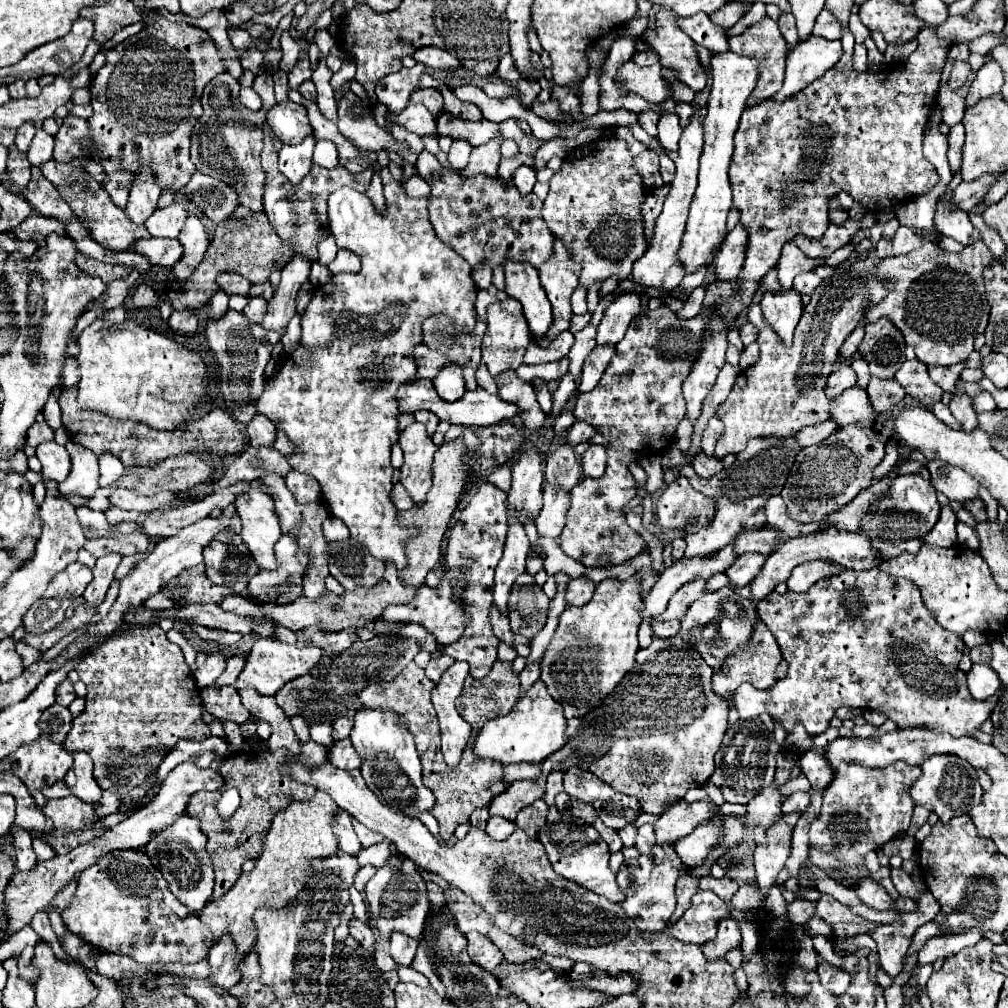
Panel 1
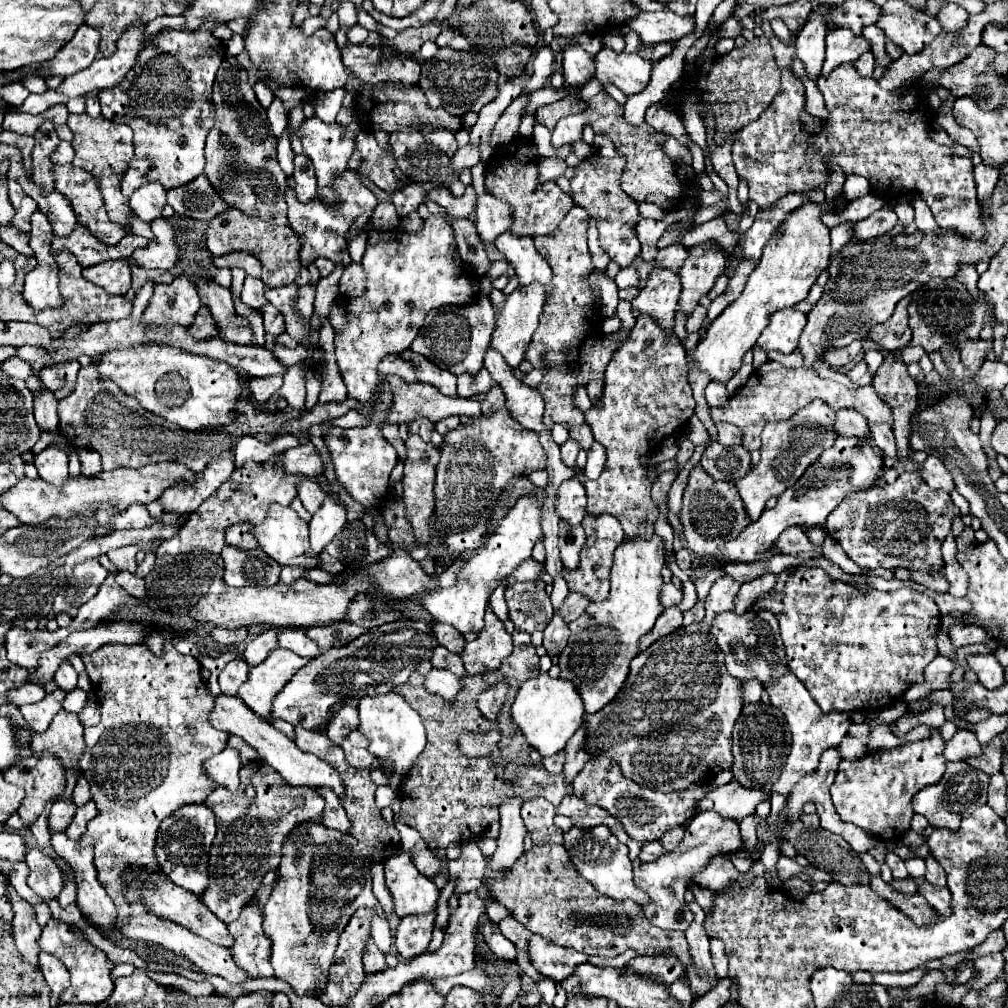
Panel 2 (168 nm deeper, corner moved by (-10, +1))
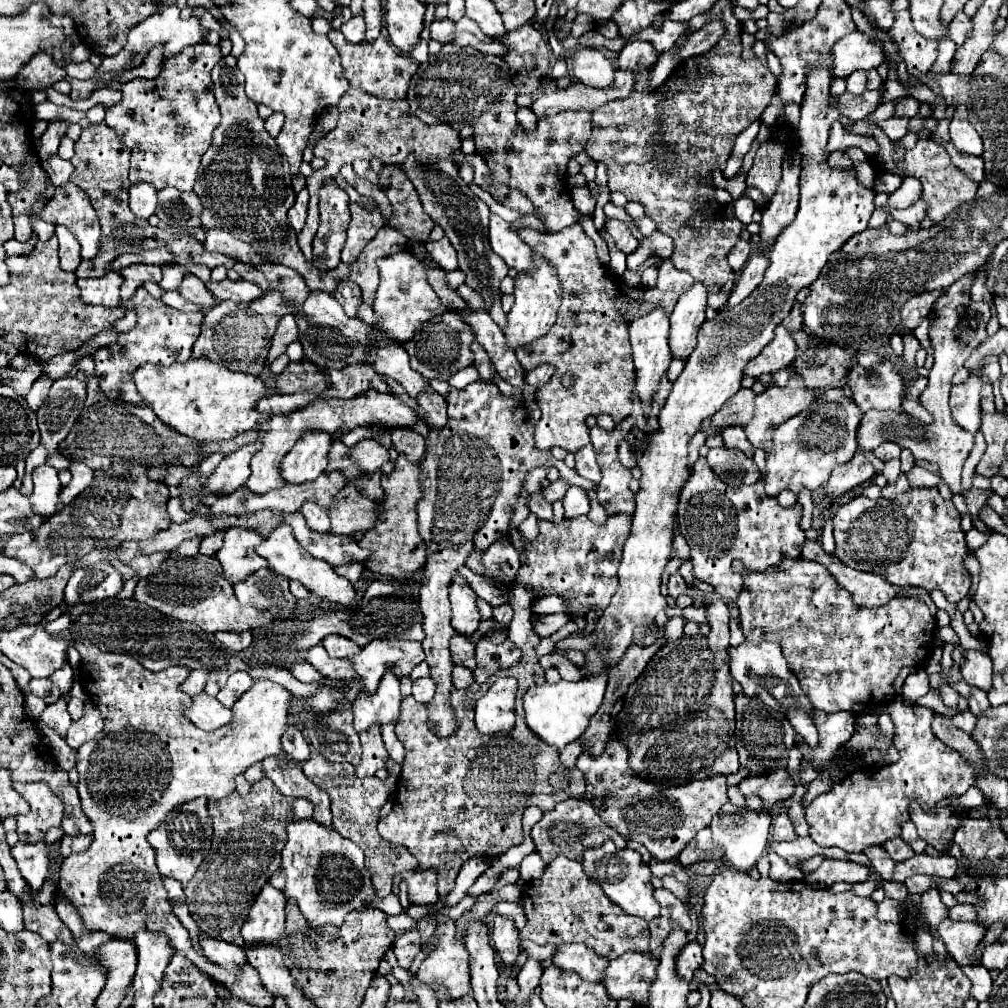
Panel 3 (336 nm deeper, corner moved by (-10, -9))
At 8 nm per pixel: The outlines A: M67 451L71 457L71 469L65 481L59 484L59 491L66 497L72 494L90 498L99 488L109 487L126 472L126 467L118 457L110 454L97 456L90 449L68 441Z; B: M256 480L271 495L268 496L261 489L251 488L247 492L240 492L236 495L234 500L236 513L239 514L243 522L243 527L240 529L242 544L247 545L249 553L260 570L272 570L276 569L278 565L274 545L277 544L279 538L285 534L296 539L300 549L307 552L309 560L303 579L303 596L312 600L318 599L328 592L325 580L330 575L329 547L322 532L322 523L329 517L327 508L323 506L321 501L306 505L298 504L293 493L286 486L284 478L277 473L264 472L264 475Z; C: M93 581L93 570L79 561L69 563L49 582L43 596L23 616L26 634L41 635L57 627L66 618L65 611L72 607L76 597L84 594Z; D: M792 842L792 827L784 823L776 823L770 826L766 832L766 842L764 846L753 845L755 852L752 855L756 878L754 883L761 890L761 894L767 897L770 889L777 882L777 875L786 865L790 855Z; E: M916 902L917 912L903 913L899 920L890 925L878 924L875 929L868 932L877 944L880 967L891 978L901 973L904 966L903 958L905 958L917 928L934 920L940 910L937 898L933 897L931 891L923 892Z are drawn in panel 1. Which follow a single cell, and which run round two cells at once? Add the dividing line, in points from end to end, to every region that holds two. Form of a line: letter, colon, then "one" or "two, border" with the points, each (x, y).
A: two, border (98, 456), (98, 485), (100, 487)
B: two, border (270, 495), (275, 516), (283, 533)
C: one
D: one
E: one

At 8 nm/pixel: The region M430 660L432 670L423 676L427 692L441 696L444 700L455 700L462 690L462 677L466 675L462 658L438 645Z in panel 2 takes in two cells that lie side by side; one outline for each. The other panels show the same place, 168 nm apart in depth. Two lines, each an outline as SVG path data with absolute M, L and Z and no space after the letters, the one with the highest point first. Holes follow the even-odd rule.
M436 646L430 660L433 665L432 668L450 670L452 675L457 677L464 677L466 675L462 658L458 654L449 652L449 649L444 648L444 646Z
M432 668L431 672L423 677L427 692L441 696L444 700L455 700L458 692L462 690L462 677L452 675L450 670Z

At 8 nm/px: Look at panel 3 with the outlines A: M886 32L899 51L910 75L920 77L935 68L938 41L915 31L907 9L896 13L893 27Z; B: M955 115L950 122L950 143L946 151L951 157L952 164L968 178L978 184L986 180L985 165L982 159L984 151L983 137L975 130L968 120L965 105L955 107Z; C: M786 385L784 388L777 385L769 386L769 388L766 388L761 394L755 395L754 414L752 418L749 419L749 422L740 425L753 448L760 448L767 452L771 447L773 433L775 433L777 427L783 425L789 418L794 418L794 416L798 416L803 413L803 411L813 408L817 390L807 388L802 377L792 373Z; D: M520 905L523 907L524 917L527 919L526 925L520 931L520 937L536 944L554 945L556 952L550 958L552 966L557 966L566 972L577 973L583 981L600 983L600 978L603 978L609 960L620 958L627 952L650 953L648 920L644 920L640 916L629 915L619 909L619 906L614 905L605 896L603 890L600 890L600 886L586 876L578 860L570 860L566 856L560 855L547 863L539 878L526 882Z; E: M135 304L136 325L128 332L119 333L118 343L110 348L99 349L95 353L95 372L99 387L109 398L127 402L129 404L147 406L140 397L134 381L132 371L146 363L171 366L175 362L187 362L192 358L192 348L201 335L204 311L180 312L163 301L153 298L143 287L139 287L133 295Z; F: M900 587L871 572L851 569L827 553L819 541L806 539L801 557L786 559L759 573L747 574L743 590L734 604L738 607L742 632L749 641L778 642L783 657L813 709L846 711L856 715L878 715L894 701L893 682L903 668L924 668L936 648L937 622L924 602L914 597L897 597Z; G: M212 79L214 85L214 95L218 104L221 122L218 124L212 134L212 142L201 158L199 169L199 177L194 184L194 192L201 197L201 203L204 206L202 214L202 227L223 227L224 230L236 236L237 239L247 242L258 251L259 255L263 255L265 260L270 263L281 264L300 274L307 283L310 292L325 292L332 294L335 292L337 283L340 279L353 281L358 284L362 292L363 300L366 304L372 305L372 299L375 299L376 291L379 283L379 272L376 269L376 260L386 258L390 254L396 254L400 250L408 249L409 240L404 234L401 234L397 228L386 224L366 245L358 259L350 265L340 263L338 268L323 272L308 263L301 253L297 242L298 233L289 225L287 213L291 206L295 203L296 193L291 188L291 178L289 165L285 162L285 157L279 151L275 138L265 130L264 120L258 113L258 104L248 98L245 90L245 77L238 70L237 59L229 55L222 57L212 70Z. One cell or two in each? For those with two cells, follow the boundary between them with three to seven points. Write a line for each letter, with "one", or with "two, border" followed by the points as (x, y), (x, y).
A: one
B: two, border (950, 143), (962, 153), (981, 157)
C: one
D: two, border (556, 947), (563, 943), (579, 942), (587, 945), (608, 960)
E: one
F: two, border (800, 557), (821, 564), (859, 606), (877, 607), (896, 597)
G: one

